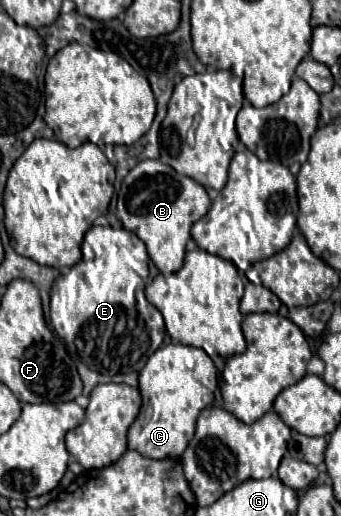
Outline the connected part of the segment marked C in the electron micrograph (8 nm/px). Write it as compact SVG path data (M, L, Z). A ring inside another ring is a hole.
M166 345L160 347L144 365L144 369L140 371L140 393L144 399L142 411L138 415L138 419L134 421L134 425L130 427L128 433L128 447L130 449L138 449L144 457L154 457L154 459L162 459L162 457L180 457L186 449L186 445L190 443L190 439L194 437L194 427L196 427L196 419L198 413L212 405L214 401L214 393L210 387L206 387L202 381L218 381L218 371L212 363L212 359L206 355L204 349L198 347L188 347L188 345Z

